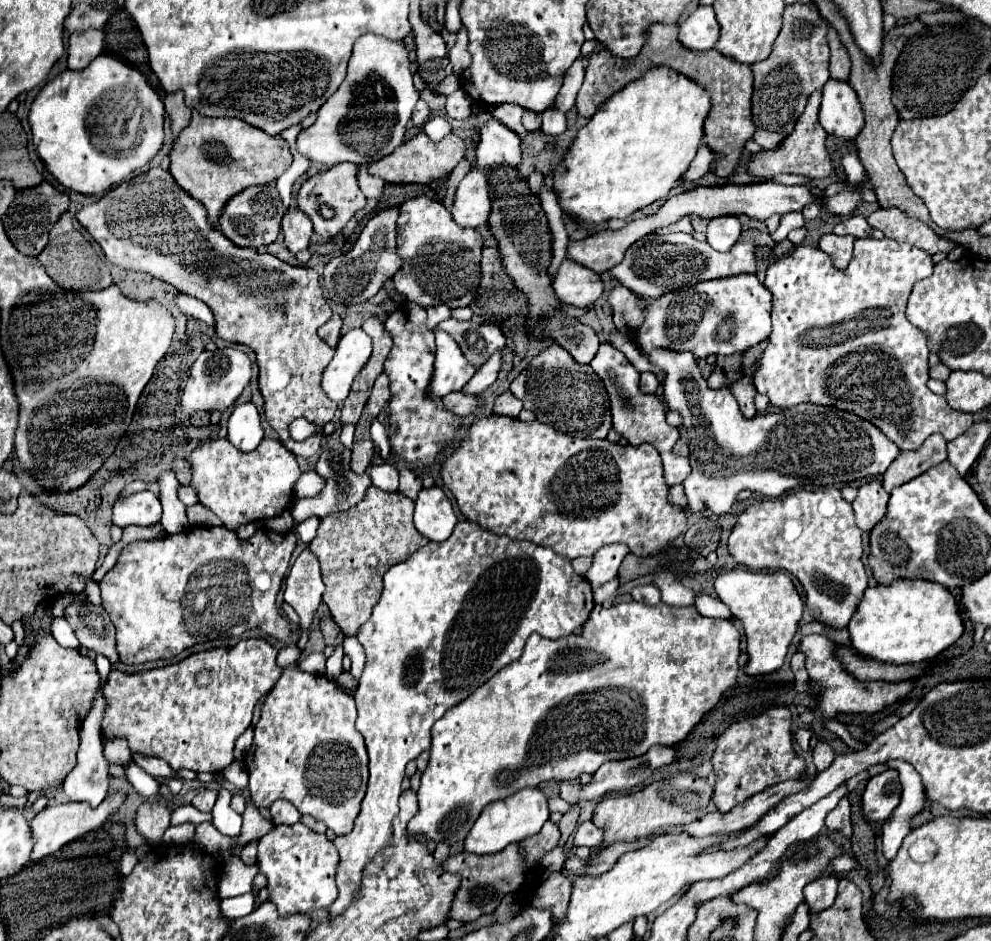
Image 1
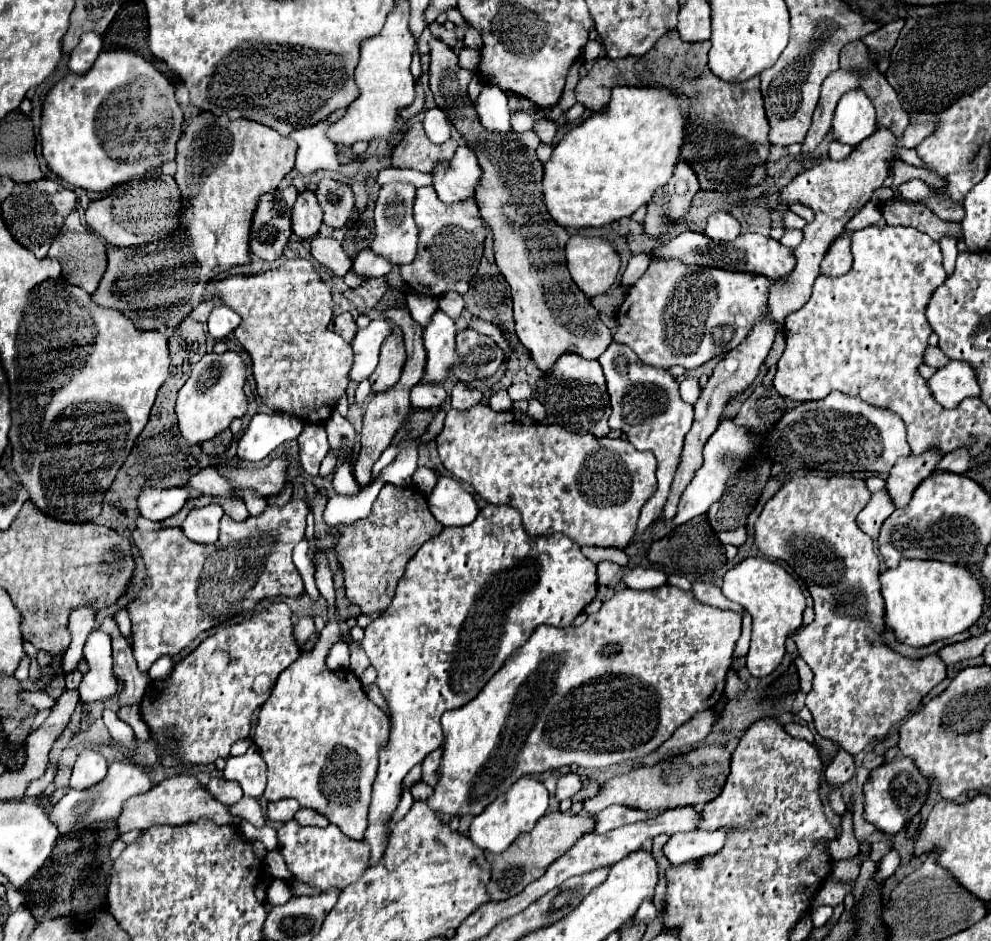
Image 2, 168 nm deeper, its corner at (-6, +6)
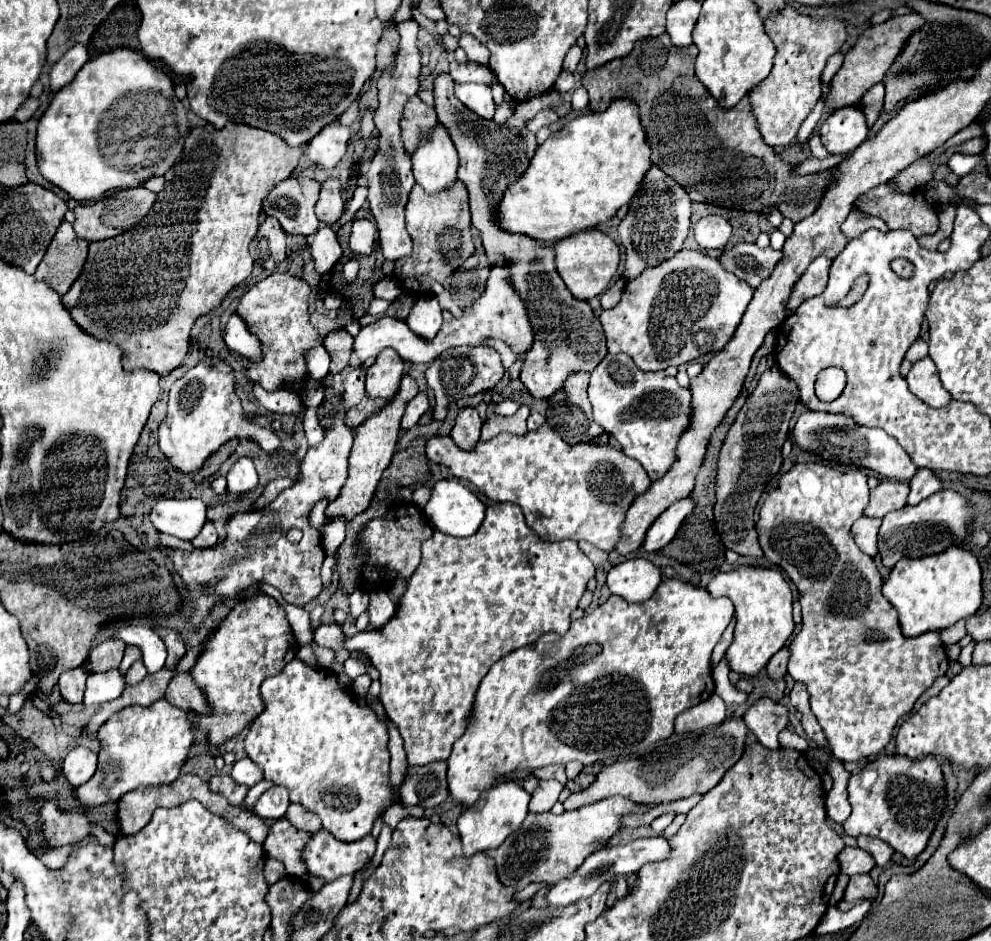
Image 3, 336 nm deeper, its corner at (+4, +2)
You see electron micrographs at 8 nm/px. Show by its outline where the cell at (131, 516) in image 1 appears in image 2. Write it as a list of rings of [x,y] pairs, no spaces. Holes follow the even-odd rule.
[[[146,487],[138,497],[142,517],[152,521],[164,521],[174,517],[190,501],[188,489],[150,489]]]

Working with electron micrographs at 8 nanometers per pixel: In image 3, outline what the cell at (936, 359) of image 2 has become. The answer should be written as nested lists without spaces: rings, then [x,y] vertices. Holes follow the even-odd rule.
[[[918,339],[918,341],[908,349],[906,359],[908,359],[910,363],[918,363],[918,361],[924,359],[924,357],[928,357],[928,345],[926,345],[922,339]]]

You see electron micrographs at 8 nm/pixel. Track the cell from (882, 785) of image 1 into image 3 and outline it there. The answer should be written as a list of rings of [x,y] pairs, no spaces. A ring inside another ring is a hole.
[[[878,755],[860,773],[850,775],[848,793],[852,813],[842,823],[846,835],[882,839],[908,859],[924,851],[946,805],[942,771],[938,761],[932,757],[912,761],[900,755]]]

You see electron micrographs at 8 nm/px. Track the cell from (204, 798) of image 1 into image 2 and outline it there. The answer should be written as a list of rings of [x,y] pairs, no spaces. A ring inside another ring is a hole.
[[[214,777],[210,779],[208,783],[208,791],[224,805],[234,805],[242,799],[242,789],[238,787],[238,783],[234,781],[228,781],[228,779],[222,779],[222,777]]]

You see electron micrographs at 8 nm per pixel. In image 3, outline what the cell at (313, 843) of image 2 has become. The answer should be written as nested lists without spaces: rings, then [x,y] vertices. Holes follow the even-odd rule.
[[[320,829],[306,841],[302,849],[302,861],[308,875],[316,875],[330,883],[338,877],[354,875],[372,859],[374,851],[376,839],[370,835],[356,843],[344,843],[328,831]]]

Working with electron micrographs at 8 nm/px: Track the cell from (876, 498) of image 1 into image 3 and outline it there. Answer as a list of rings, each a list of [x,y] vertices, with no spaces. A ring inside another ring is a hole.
[[[864,515],[852,525],[852,537],[854,537],[856,545],[870,557],[874,557],[878,553],[876,533],[878,533],[880,523],[882,523],[882,519],[874,519],[874,517]]]

